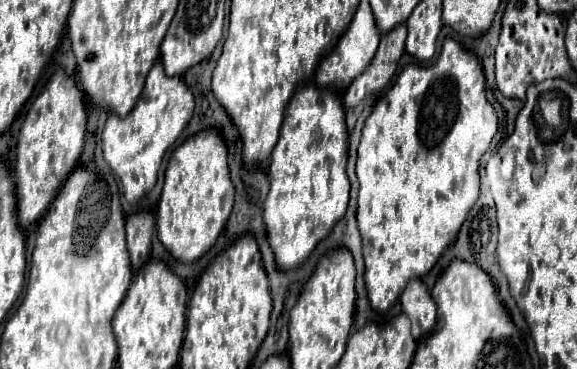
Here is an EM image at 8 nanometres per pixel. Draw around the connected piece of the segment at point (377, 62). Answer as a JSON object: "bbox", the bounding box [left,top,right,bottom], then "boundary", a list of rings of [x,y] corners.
{"bbox":[343,25,407,109],"boundary":[[[397,25],[395,29],[381,37],[377,55],[371,61],[371,65],[359,77],[355,77],[355,81],[343,93],[343,105],[347,109],[357,107],[367,93],[379,93],[389,85],[391,77],[397,71],[399,57],[405,51],[405,39],[407,39],[405,25]]]}

